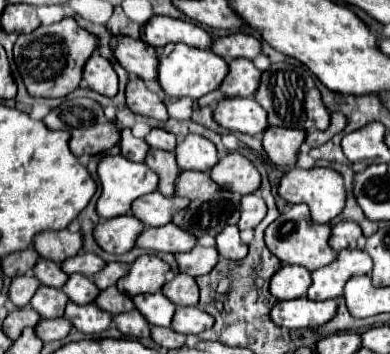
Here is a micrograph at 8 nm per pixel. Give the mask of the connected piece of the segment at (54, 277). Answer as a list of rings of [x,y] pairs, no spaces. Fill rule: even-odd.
[[[39,259],[33,273],[41,281],[41,285],[55,287],[55,289],[63,287],[67,283],[67,279],[69,279],[69,275],[63,273],[63,269],[55,261],[49,261],[49,259]]]

